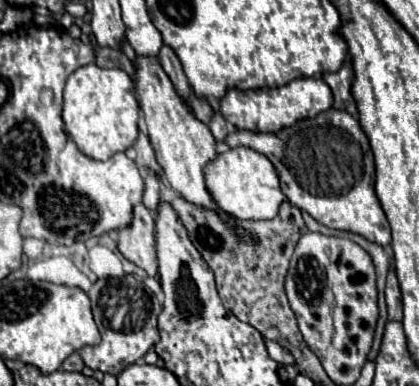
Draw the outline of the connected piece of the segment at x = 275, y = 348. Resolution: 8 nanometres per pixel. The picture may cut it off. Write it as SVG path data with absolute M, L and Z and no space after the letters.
M265 339L265 347L267 347L267 353L269 353L269 355L279 363L279 365L293 365L293 367L297 367L293 355L289 355L289 351L283 349L279 343Z

